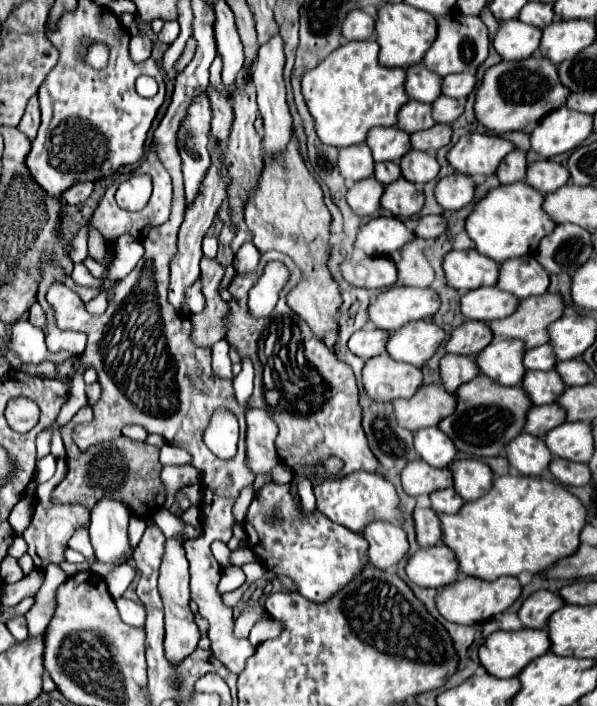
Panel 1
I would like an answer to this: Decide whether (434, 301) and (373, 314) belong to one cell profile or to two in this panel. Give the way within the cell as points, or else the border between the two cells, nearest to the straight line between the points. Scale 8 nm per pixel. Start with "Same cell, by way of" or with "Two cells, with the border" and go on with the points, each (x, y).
Same cell, by way of (424, 306)

